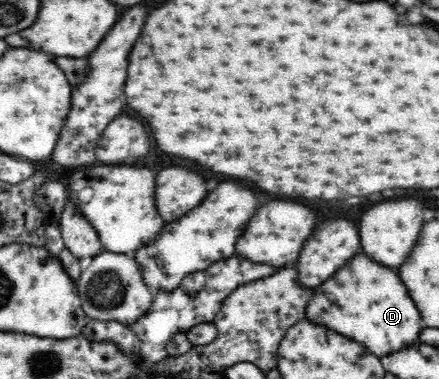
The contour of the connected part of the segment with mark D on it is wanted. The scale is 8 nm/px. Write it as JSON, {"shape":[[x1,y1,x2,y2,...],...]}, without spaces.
{"shape":[[357,255,347,263,347,267,341,267,339,273,335,273,327,283,314,288,314,294,305,309,307,320,315,324,323,324,327,329,337,332,355,342,365,346,373,355,381,358,383,355,405,349,407,346,418,344,423,327,419,325,419,311,415,303,411,301,405,285,401,283,399,275,393,273,389,267,373,263,365,255]]}

